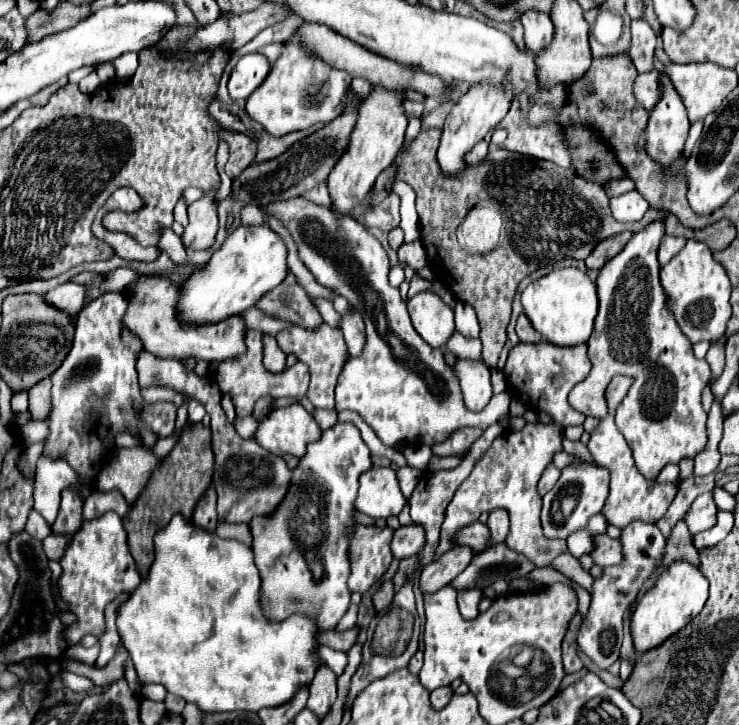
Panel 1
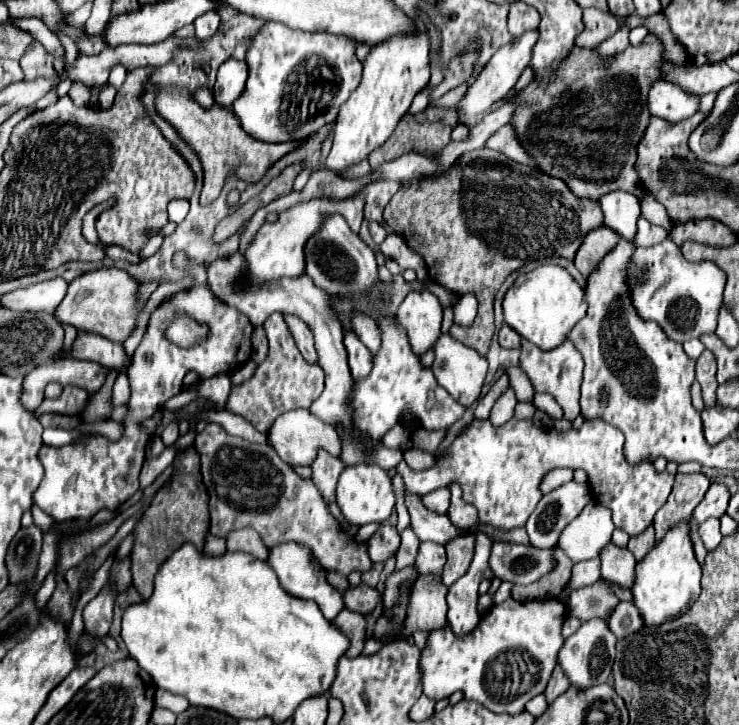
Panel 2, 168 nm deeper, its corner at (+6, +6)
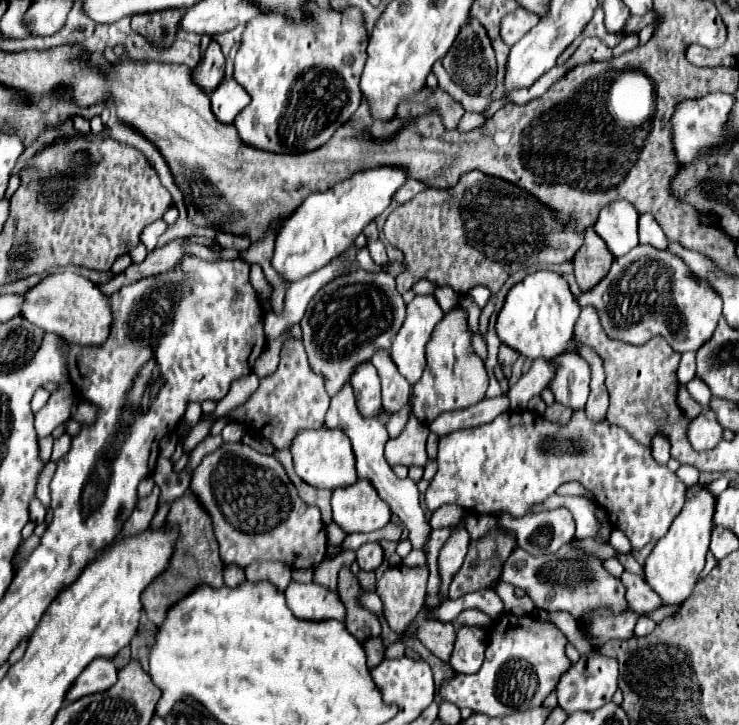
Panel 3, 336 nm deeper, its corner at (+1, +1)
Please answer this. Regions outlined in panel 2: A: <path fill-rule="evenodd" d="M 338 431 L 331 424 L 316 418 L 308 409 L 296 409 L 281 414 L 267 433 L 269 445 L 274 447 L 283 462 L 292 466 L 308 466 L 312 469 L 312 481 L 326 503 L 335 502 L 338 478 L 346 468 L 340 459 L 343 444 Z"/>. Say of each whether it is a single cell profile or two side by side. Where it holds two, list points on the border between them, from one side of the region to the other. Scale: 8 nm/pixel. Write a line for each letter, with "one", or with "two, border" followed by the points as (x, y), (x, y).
A: two, border (339, 457), (333, 456), (324, 449), (321, 449), (310, 467)

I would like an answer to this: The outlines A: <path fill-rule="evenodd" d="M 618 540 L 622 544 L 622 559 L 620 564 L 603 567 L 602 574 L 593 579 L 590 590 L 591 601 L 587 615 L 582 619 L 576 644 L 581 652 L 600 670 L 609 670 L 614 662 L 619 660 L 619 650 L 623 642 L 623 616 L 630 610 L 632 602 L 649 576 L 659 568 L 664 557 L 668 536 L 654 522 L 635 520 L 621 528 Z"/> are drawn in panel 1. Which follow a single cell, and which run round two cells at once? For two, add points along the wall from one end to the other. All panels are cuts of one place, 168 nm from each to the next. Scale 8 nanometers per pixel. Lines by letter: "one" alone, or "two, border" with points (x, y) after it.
A: one

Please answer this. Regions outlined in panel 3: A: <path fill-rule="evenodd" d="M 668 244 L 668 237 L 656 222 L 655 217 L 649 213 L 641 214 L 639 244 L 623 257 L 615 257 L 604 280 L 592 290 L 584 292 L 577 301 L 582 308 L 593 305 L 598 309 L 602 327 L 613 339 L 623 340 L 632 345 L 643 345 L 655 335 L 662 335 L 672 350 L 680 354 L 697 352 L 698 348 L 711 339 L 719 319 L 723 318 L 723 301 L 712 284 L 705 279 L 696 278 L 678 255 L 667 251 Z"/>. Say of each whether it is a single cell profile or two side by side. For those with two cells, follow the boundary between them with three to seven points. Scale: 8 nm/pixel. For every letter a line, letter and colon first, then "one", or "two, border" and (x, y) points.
A: two, border (639, 244), (648, 244), (666, 250)

